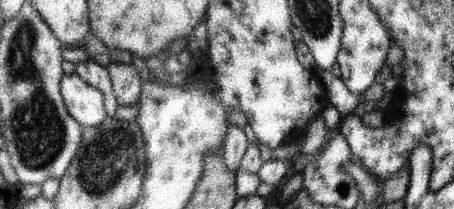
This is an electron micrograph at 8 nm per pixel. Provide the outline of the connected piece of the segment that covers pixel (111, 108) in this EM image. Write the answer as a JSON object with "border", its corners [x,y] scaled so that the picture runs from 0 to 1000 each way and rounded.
{"border":[[[205,292],[167,301],[165,321],[170,359],[181,364],[192,397],[205,402],[229,445],[231,526],[244,560],[256,560],[262,498],[236,325]]]}

